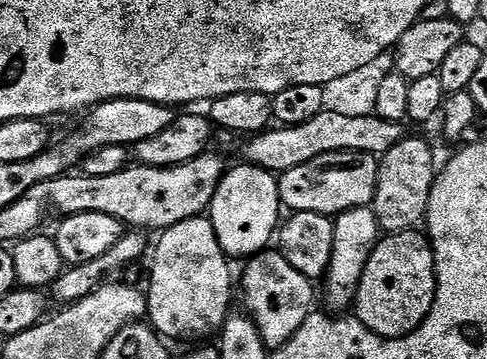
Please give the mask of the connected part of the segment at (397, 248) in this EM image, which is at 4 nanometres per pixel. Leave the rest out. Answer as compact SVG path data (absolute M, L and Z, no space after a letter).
M422 230L387 233L365 265L353 304L354 314L382 339L413 333L430 313L435 300L435 250Z

